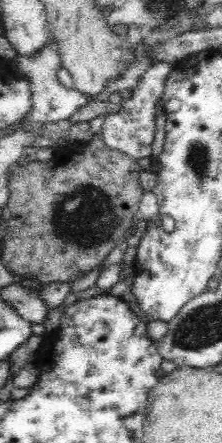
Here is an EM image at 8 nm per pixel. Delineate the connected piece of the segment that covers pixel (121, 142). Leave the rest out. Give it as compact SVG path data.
M165 62L153 63L147 71L141 75L141 79L131 93L128 100L122 101L122 110L109 114L105 120L101 132L103 132L103 140L111 149L119 150L138 160L142 157L151 157L151 143L155 133L154 124L154 105L160 102L162 93L165 89L165 81L171 73L172 65Z

